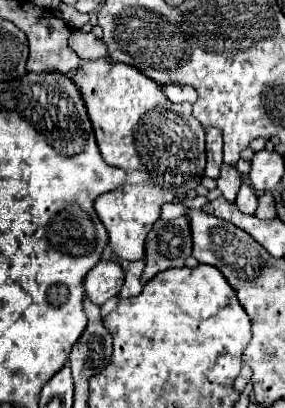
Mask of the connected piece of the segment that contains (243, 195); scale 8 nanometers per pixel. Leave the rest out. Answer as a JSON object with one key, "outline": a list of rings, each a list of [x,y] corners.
{"outline":[[[241,183],[241,189],[239,189],[237,199],[235,199],[235,205],[239,207],[241,213],[249,213],[249,215],[255,213],[255,207],[257,207],[257,195],[255,195],[255,191],[251,189],[249,183]]]}

